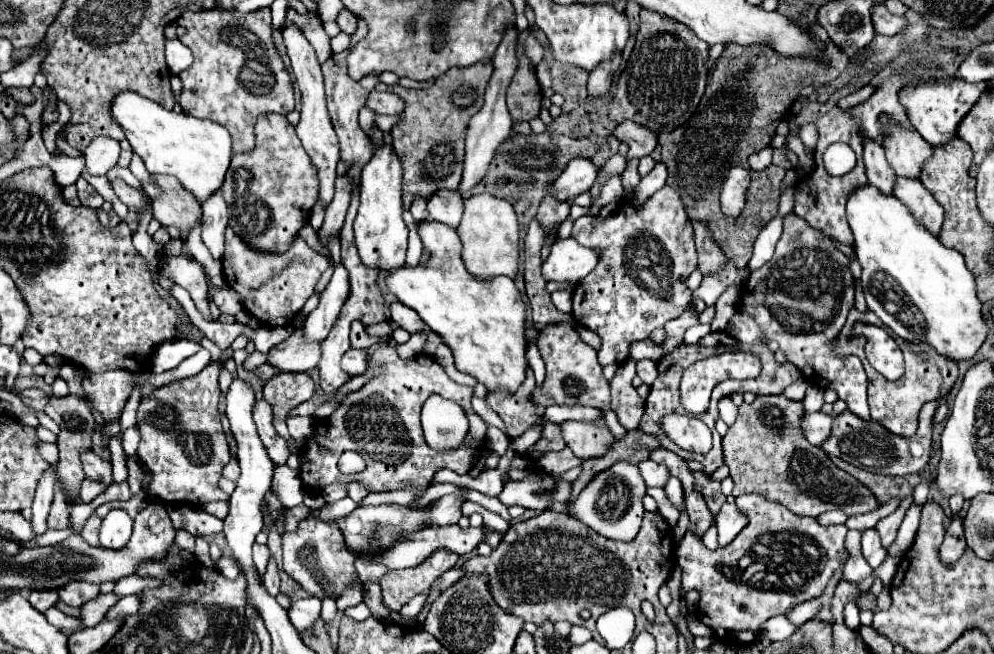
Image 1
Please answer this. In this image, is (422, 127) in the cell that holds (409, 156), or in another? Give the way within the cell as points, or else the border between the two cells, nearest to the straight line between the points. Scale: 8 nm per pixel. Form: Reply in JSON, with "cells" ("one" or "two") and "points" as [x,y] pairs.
{"cells":"one","points":[[421,146]]}

